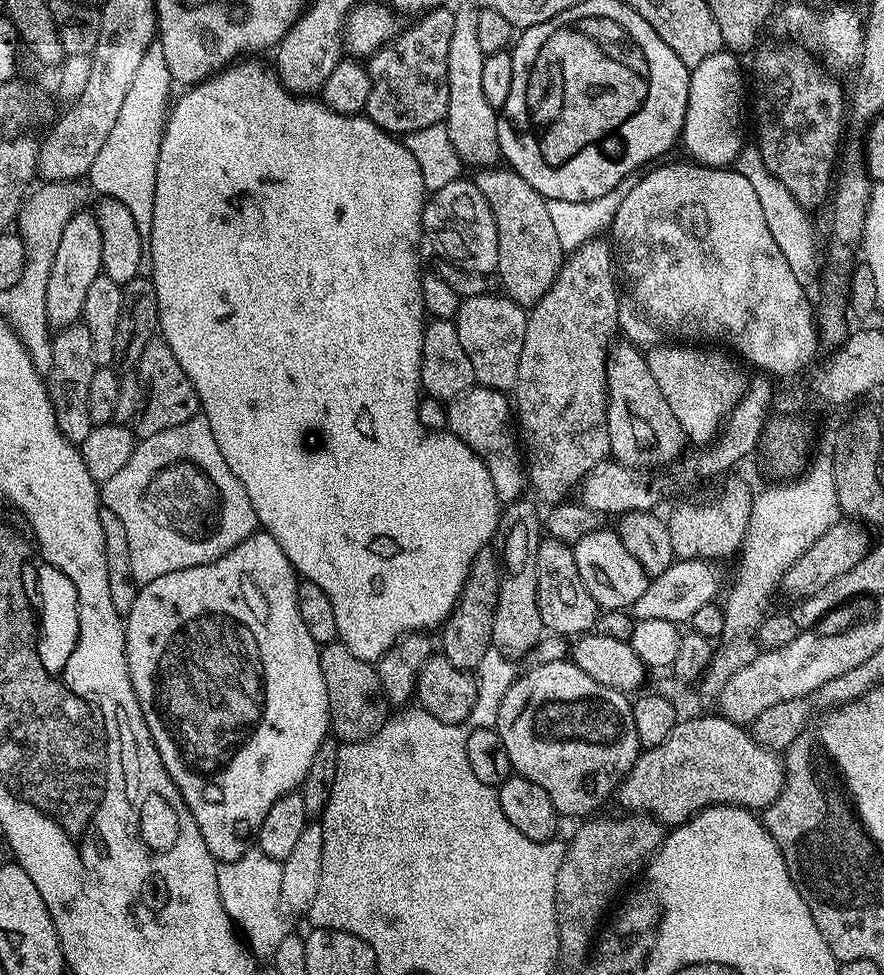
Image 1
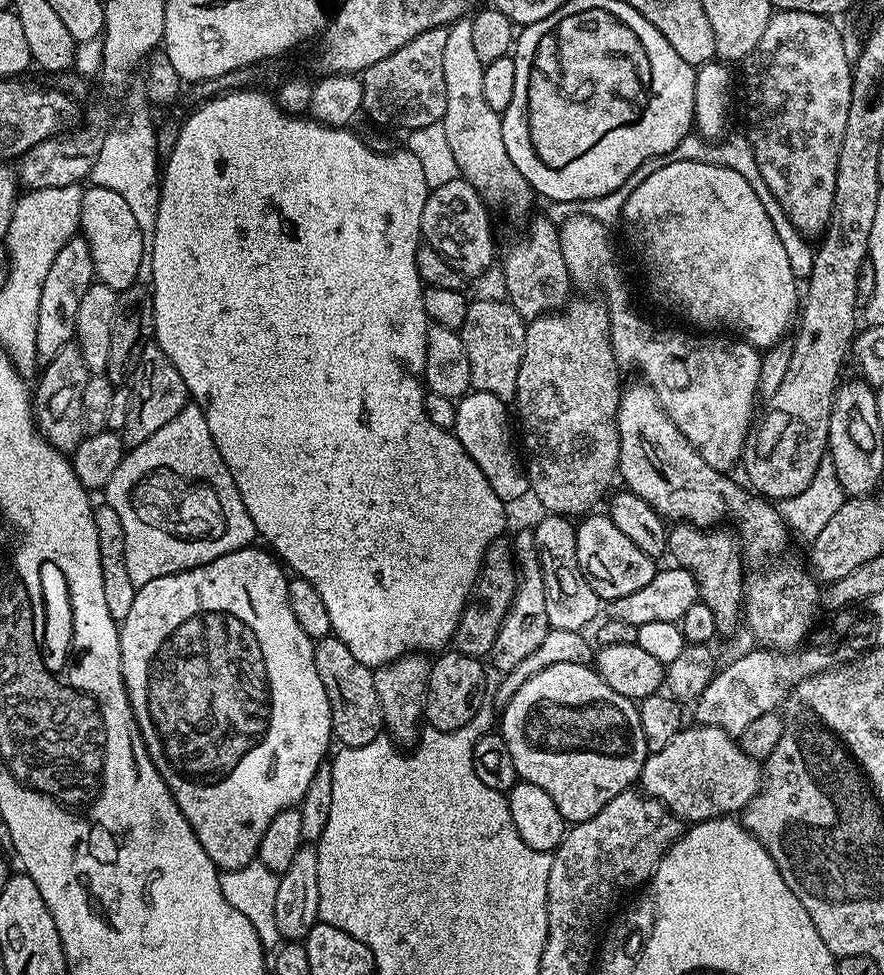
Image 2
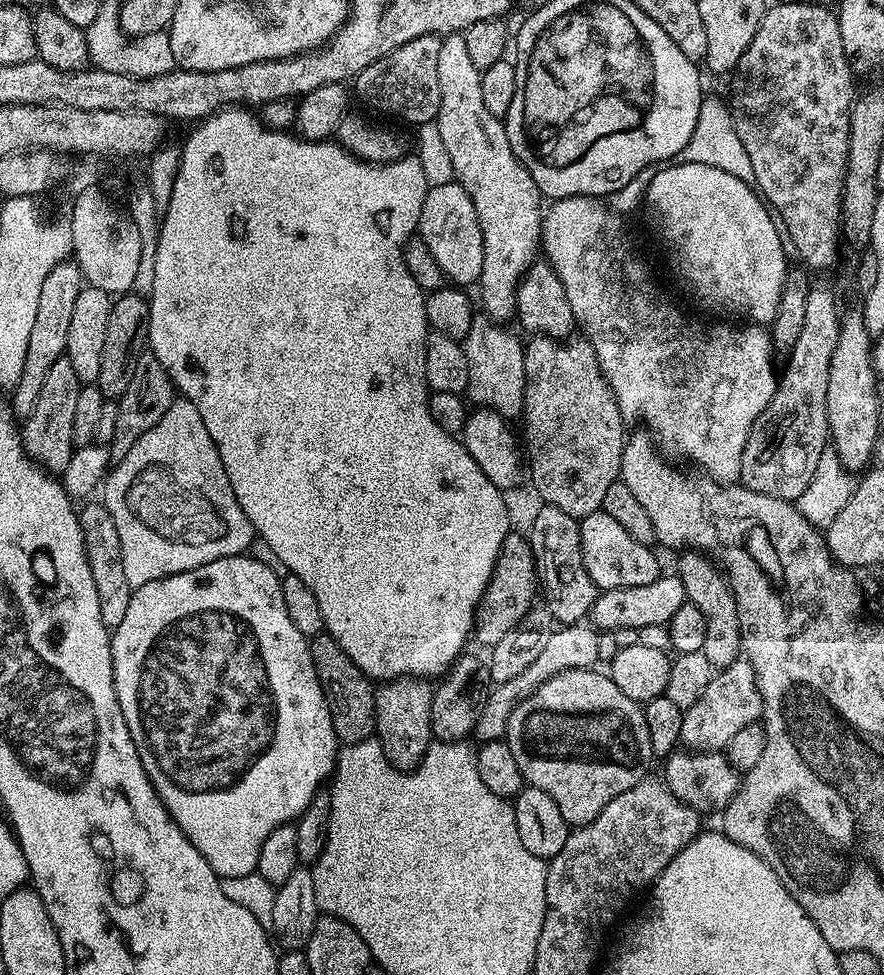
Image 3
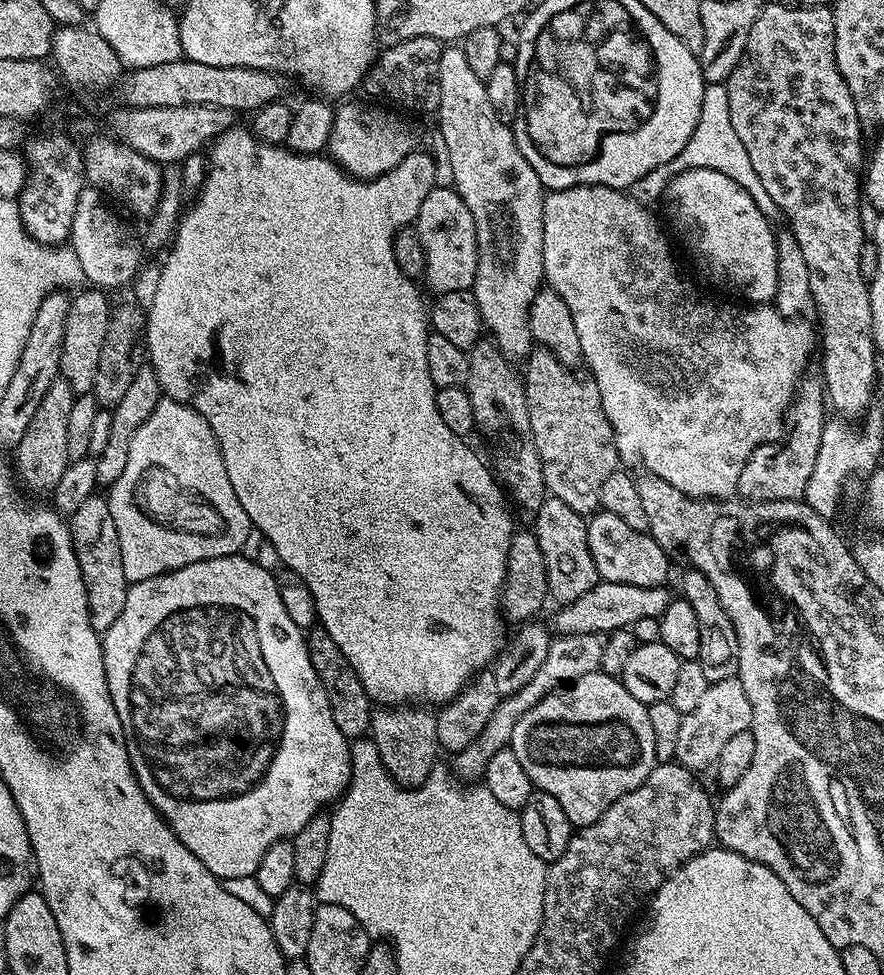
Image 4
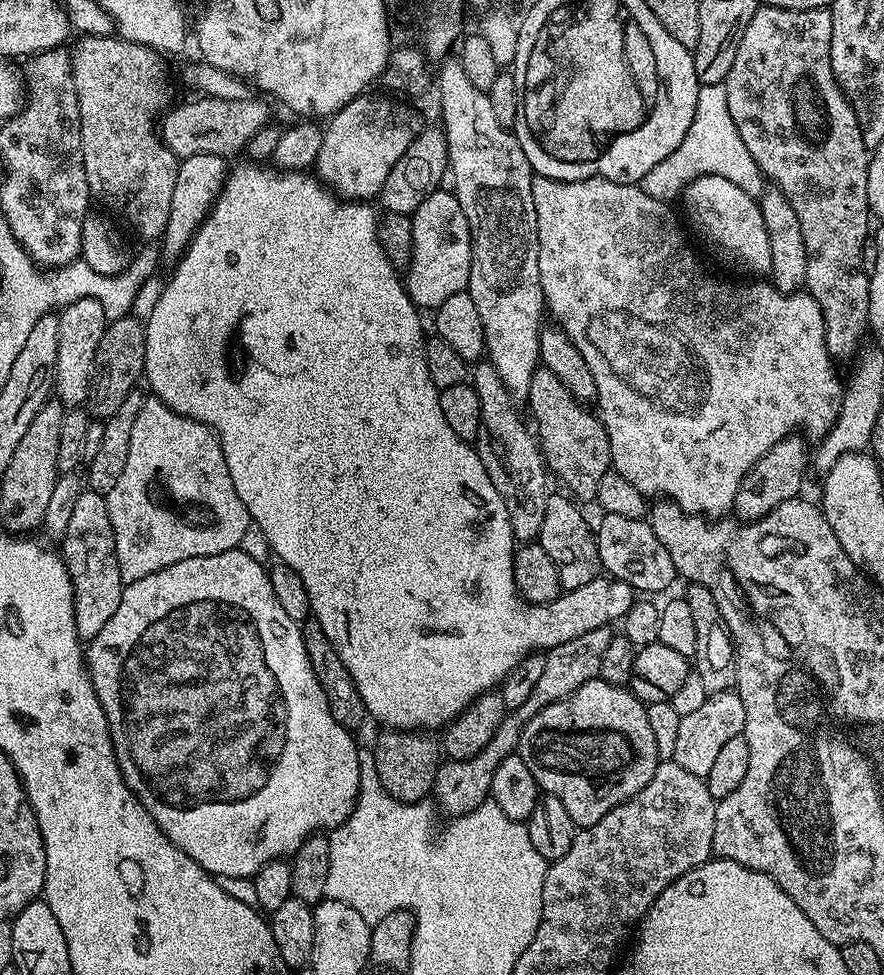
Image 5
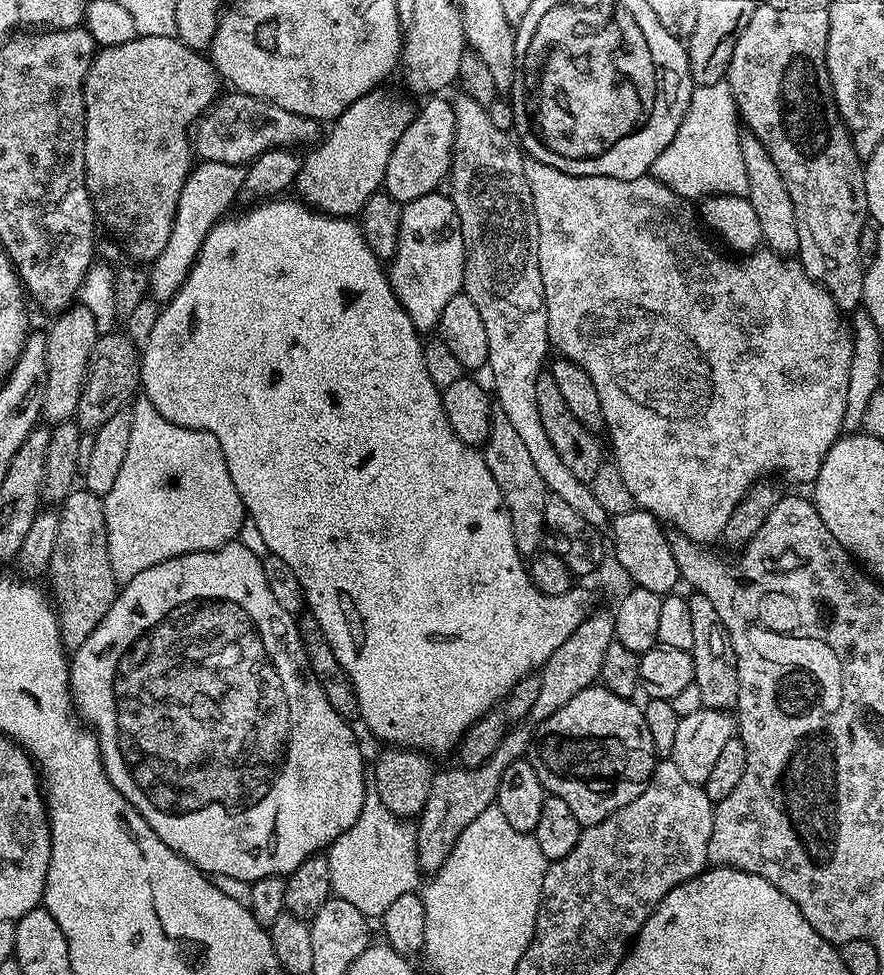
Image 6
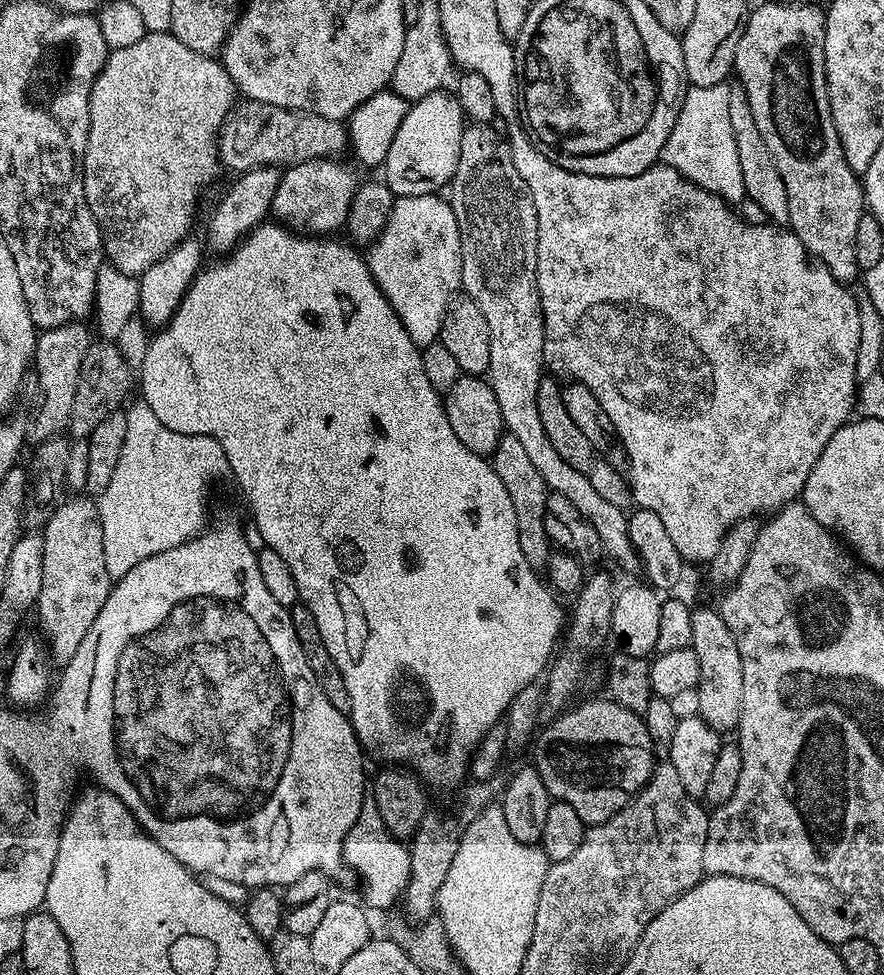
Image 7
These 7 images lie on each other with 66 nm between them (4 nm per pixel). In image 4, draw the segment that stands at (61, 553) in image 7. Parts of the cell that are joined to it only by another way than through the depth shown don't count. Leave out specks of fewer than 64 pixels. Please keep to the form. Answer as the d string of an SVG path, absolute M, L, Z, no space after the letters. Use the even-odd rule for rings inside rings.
M100 494L86 498L86 502L82 502L70 517L70 527L78 570L82 570L82 582L86 582L90 626L103 634L122 614L129 585L122 570L122 546L118 546L118 530L114 530L114 517L110 515L107 499Z

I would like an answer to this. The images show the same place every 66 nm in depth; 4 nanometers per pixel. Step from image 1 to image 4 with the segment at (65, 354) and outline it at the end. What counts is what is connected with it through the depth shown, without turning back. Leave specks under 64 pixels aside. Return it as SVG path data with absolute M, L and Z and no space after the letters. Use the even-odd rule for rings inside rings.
M62 378L50 382L50 390L46 390L42 402L38 402L38 410L34 413L34 418L30 418L30 426L26 426L26 434L22 434L22 442L16 444L14 472L19 483L29 493L50 494L54 486L58 486L62 474L66 474L66 466L70 462L66 454L66 437L70 430L70 406L74 406L76 397L70 382Z

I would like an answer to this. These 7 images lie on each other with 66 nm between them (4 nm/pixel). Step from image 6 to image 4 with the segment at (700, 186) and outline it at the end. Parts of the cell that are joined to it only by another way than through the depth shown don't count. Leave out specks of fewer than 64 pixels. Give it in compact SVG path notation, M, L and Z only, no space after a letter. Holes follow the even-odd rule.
M709 84L705 87L698 126L694 126L694 134L690 134L690 142L682 146L682 154L670 158L670 162L658 166L658 170L650 170L650 174L638 178L638 182L632 184L631 195L641 202L652 202L648 200L665 195L669 182L677 174L691 168L718 170L726 174L726 178L734 178L734 182L738 182L738 186L742 186L742 190L746 190L746 194L754 198L754 206L758 206L758 210L762 210L764 216L772 218L777 215L778 209L774 206L774 198L770 198L770 193L762 187L762 181L758 178L753 164L750 163L750 157L746 154L746 146L742 146L742 141L738 139L738 133L730 122L730 98L724 84Z

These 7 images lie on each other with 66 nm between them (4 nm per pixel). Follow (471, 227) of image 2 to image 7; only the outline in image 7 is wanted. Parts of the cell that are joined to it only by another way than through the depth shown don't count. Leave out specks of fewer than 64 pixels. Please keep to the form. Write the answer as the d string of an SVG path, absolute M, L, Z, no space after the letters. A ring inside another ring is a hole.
M443 195L402 196L392 201L390 218L382 230L382 234L374 243L367 245L366 259L368 269L386 302L394 306L394 314L406 326L406 334L423 350L428 344L435 344L440 339L440 331L444 325L444 315L454 294L461 291L460 275L462 274L462 250L458 234L458 218L454 218L454 210Z

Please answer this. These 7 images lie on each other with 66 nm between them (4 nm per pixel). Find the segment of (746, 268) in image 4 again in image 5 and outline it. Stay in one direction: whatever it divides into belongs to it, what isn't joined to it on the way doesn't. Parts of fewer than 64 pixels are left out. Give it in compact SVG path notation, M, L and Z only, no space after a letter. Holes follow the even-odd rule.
M699 176L688 183L683 200L688 211L687 223L692 223L718 251L725 252L746 271L756 272L752 274L764 274L771 269L770 238L766 238L766 222L762 222L757 197L746 194L742 186L734 186L734 182L726 182L721 176Z

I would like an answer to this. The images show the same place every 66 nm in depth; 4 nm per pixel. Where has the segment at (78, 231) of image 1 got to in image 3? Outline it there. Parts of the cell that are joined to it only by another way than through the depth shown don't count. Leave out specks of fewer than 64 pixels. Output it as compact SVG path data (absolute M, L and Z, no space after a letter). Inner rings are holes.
M72 258L54 266L54 270L46 274L46 282L42 282L42 291L38 293L38 314L34 317L30 342L26 346L26 370L22 370L22 378L10 392L10 407L17 417L23 418L30 414L38 394L42 391L42 382L46 382L46 370L50 370L50 366L54 366L54 362L58 362L65 355L74 305L85 284L80 268Z

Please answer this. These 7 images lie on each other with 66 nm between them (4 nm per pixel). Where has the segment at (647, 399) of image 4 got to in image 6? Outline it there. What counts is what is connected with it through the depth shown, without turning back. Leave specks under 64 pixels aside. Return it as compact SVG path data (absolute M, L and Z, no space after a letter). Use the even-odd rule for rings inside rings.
M531 158L525 159L524 173L526 182L530 186L530 194L534 198L534 214L538 218L538 266L542 270L542 290L544 291L544 301L548 311L548 342L553 349L556 348L561 357L586 370L590 378L594 381L594 386L598 389L598 399L602 402L602 414L604 415L604 427L606 436L612 439L612 456L611 459L621 471L623 481L626 482L627 489L633 498L635 507L643 508L644 511L654 514L657 520L665 525L673 524L675 531L679 535L690 538L699 544L711 545L712 540L719 541L726 530L726 521L730 514L734 514L734 506L742 502L742 498L753 488L755 484L761 483L771 472L784 472L788 480L808 480L815 481L818 470L834 442L840 439L845 431L844 415L846 414L846 392L847 383L850 375L850 354L852 353L852 333L849 325L846 323L839 306L835 304L834 298L823 288L818 281L814 281L805 274L803 266L792 258L785 258L771 250L757 250L739 258L733 258L731 255L723 256L706 237L700 233L702 229L701 221L698 219L696 212L691 203L685 200L683 196L674 194L674 190L667 188L661 180L652 179L651 175L639 176L633 180L619 180L613 176L575 176L566 174L562 170L554 170L554 166L546 166L546 162L538 162Z

